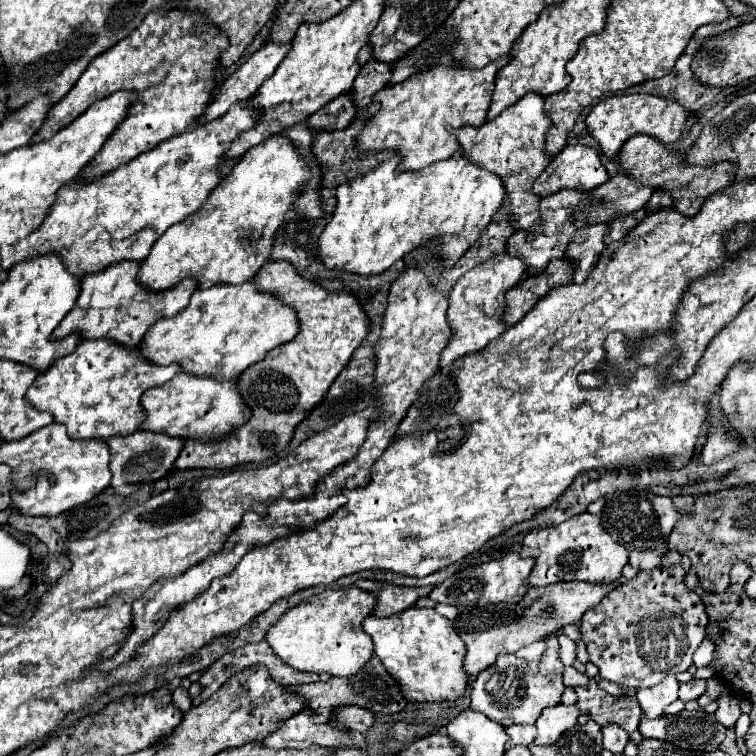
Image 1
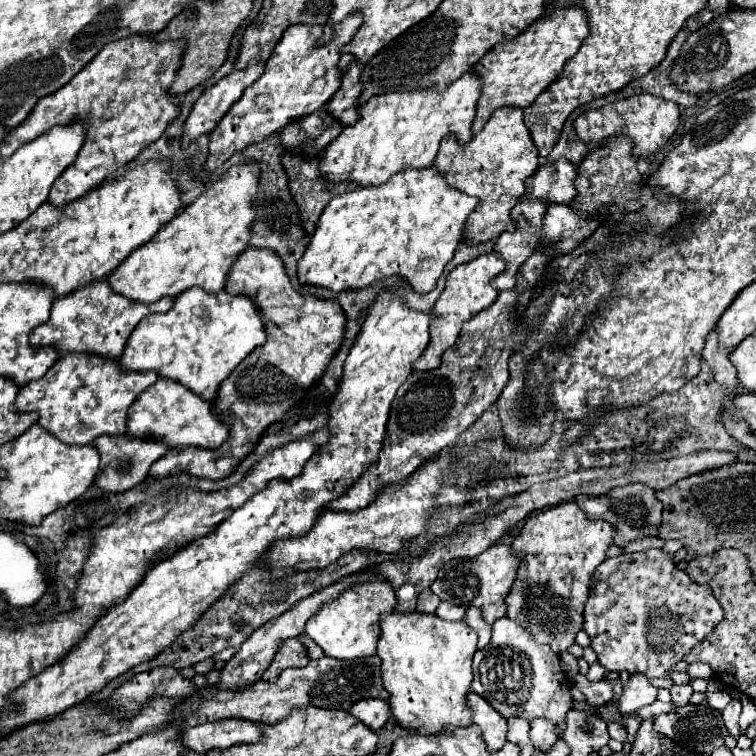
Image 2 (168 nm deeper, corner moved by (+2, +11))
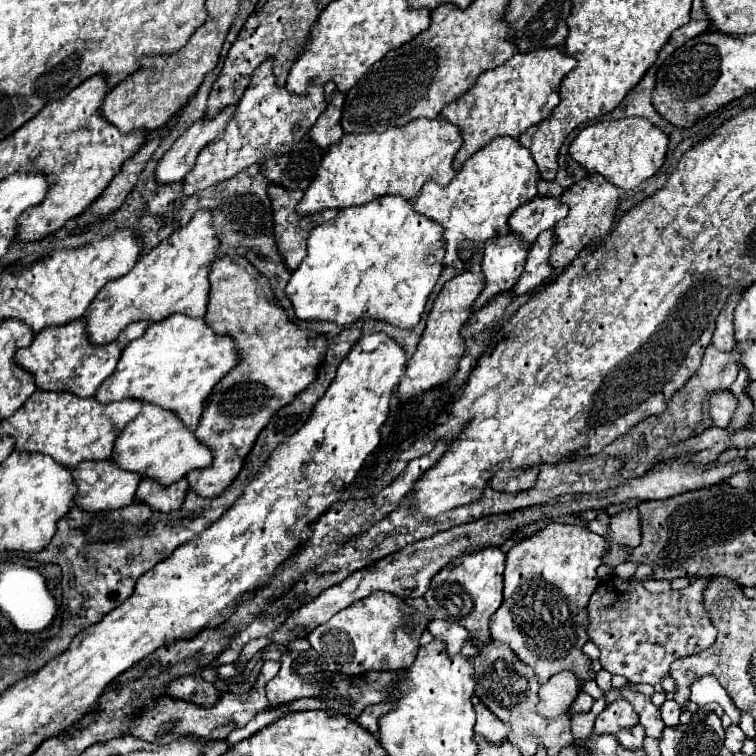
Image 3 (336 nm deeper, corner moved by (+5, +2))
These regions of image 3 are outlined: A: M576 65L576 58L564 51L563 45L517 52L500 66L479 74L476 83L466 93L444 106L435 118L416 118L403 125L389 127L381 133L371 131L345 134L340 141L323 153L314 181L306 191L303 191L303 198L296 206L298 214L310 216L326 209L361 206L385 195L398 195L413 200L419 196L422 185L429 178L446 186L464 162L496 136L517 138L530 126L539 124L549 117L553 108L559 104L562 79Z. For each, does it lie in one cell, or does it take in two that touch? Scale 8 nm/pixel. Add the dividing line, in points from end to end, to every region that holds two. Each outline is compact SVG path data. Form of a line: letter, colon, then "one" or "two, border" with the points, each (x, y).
A: two, border (440, 113), (452, 121), (461, 134), (461, 146), (453, 158), (453, 167), (456, 171)

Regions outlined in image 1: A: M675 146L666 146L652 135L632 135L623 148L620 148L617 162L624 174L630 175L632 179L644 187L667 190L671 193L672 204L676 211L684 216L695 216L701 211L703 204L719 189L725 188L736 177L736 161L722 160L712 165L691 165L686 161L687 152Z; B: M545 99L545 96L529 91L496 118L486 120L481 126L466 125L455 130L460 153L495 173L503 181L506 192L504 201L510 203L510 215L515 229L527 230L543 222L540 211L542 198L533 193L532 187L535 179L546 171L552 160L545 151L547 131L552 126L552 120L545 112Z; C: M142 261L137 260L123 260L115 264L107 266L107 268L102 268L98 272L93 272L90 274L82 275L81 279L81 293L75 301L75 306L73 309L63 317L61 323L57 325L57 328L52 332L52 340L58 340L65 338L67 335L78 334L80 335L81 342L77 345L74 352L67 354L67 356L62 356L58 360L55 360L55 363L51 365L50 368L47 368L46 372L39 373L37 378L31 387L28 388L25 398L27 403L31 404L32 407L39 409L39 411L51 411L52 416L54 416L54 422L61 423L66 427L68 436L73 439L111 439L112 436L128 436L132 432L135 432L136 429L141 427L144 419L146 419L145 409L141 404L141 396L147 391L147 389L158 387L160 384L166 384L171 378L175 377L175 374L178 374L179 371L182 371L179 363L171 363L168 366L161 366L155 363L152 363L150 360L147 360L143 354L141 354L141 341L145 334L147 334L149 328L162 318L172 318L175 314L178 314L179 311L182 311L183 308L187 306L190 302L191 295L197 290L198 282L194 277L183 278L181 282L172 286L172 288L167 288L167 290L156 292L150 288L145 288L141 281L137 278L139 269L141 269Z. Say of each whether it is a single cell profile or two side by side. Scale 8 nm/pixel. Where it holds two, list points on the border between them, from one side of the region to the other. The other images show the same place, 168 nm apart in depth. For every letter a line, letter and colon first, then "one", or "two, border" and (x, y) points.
A: one
B: one
C: two, border (81, 339), (108, 338), (125, 346), (139, 347)

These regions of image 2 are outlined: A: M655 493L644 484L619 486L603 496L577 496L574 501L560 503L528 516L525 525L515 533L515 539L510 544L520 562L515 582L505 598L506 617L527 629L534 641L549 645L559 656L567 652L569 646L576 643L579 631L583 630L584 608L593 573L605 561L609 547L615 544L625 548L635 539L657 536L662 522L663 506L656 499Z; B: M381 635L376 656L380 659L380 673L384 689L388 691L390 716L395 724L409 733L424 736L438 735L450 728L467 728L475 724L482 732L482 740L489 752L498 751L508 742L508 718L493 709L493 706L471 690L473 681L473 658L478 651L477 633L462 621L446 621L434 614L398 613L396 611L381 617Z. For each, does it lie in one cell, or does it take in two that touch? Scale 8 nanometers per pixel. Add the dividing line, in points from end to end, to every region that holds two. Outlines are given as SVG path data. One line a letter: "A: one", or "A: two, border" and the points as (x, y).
A: two, border (574, 501), (588, 518), (604, 519), (614, 529), (612, 539), (614, 543)
B: two, border (470, 689), (466, 695), (466, 701), (472, 710), (473, 723)

